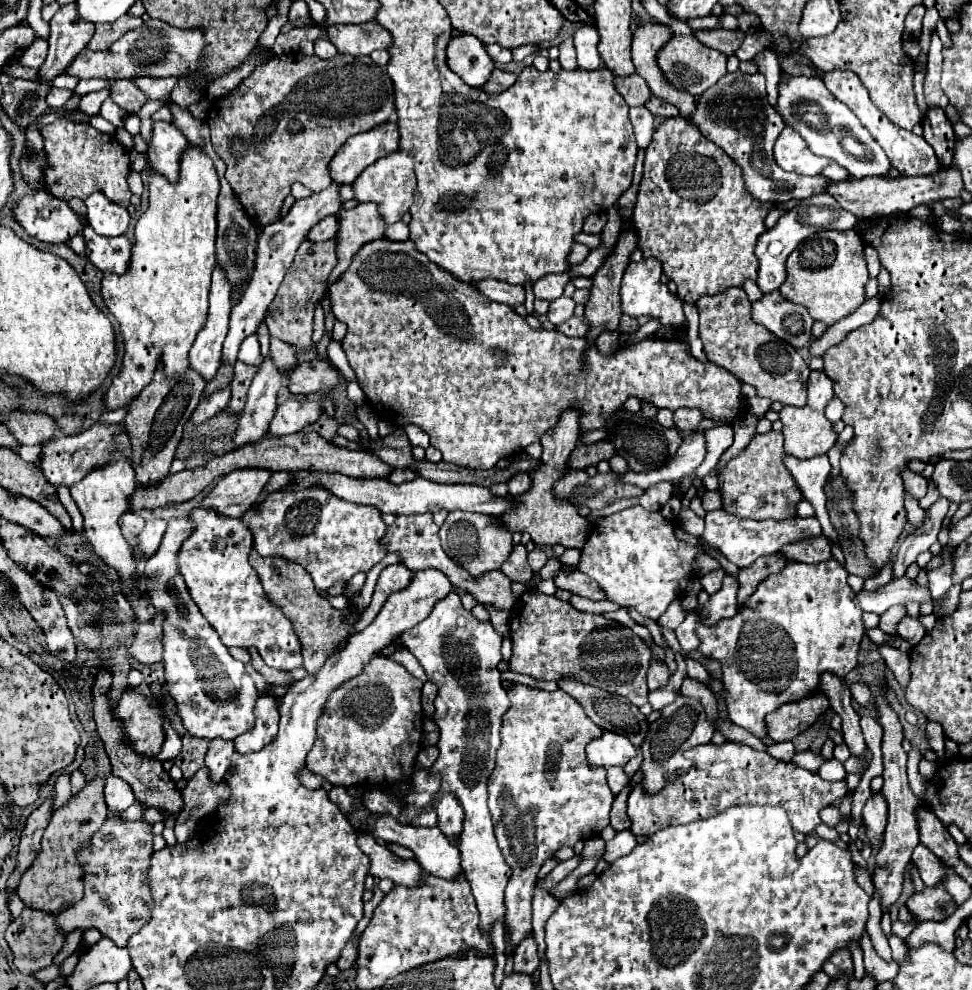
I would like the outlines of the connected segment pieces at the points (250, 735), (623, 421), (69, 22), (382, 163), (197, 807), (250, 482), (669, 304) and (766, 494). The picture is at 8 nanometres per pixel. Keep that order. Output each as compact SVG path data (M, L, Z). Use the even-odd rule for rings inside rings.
M260 696L256 706L254 706L254 726L240 734L234 744L240 754L250 754L256 750L262 750L272 738L276 736L278 730L278 720L280 720L280 700L274 696Z
M620 408L612 416L608 416L604 430L608 432L606 440L614 444L616 454L622 456L628 462L628 470L632 470L636 474L658 470L662 466L666 466L674 458L678 446L682 444L682 434L678 432L676 426L664 428L656 420L646 418L644 414L632 414L626 408Z
M78 4L62 6L52 18L52 40L48 38L48 58L40 66L40 82L52 82L64 72L68 62L72 62L80 50L86 48L94 36L96 26L78 16Z
M394 152L386 158L376 160L354 180L352 184L356 192L356 200L360 202L376 202L380 206L380 214L386 224L394 224L402 218L404 212L412 206L412 194L416 190L416 176L414 176L414 160L406 152Z
M202 766L190 780L188 780L188 786L184 788L184 810L180 812L180 818L174 820L174 834L178 838L178 842L186 842L190 840L198 820L206 814L212 814L224 800L228 800L228 792L230 792L230 786L228 782L224 782L226 778L222 778L220 782L214 782L212 776L210 776L210 770L206 766Z
M260 468L236 470L220 478L220 482L208 492L202 500L202 506L214 506L222 514L232 518L240 518L244 510L248 510L268 484L272 472Z
M644 258L640 262L630 262L630 268L626 268L626 272L624 272L622 290L620 290L622 314L628 314L632 318L648 316L650 320L658 320L662 326L672 328L676 342L688 346L690 340L688 340L688 328L686 328L686 316L682 310L682 302L660 280L662 280L662 262L660 260Z
M780 432L756 434L752 442L726 464L720 474L720 494L722 494L722 510L734 514L738 518L790 518L796 516L794 506L802 500L802 492L796 486L794 478L782 464L784 448L782 448Z

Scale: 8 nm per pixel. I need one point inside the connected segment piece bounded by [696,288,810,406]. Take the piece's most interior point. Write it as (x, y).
(731, 340)

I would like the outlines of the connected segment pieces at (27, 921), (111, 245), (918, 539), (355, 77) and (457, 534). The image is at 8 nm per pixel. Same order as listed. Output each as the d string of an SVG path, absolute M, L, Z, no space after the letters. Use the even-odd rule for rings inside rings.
M24 908L18 918L14 918L6 930L6 942L14 954L14 964L24 974L34 974L46 966L50 966L56 954L62 950L66 942L66 932L60 932L56 924L56 914L48 914L44 910Z
M90 226L84 228L82 236L86 238L86 256L98 270L120 274L128 268L128 254L132 244L126 236L106 238L96 234Z
M940 498L928 510L928 518L926 518L924 526L920 530L914 530L912 534L908 534L902 540L898 554L896 554L896 562L894 562L894 578L902 578L906 572L906 566L912 564L920 552L928 550L936 542L938 532L942 528L942 520L948 512L948 506L950 506L950 502L946 498Z
M292 52L292 54L284 54L284 56L274 56L270 62L256 66L256 70L246 76L228 96L220 98L216 102L216 112L210 112L210 130L212 130L212 146L216 150L216 154L226 162L226 180L232 186L236 198L240 200L240 204L244 206L246 214L258 224L258 226L266 226L272 224L280 218L282 214L282 204L286 200L286 196L290 194L290 186L292 182L302 182L306 188L310 188L312 192L320 192L324 188L330 186L332 178L330 178L330 162L336 156L336 152L344 146L344 142L360 132L368 132L388 120L394 118L394 86L392 80L388 78L386 70L380 68L376 62L372 62L370 56L350 56L350 54L338 54L336 58L332 58L332 62L320 62L320 58L316 56L304 56L300 52Z
M450 512L440 528L440 542L448 558L466 568L472 576L480 576L490 570L498 570L512 552L512 532L500 522L498 516L476 512Z

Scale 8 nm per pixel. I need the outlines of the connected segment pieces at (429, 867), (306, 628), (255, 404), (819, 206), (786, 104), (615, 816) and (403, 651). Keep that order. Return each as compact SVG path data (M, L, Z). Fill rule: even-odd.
M388 816L382 818L378 822L370 822L366 828L368 834L372 834L374 838L382 838L386 842L396 842L400 846L406 846L414 852L416 860L420 862L420 866L424 866L424 870L436 878L444 878L444 880L456 880L462 874L462 864L460 864L460 850L452 844L448 844L448 840L444 838L444 834L440 834L440 830L434 828L416 828L416 826L400 826L396 822L396 818Z
M252 550L250 564L258 572L268 598L272 598L272 602L276 600L276 604L282 606L284 614L288 614L292 618L296 632L300 634L304 668L308 670L308 674L314 674L316 670L320 670L320 666L326 662L326 658L336 651L340 640L348 638L354 632L354 624L358 622L362 612L356 610L354 606L348 606L348 616L344 616L342 610L336 610L334 606L330 606L330 602L314 590L312 576L296 562L289 562L280 556L264 558L256 550ZM322 626L332 626L332 630L322 630Z
M266 356L248 390L248 400L234 436L236 446L264 438L264 434L268 432L268 422L276 412L276 392L280 390L280 386L282 374L276 370L270 356Z
M814 194L812 198L806 198L800 202L798 208L786 212L774 228L766 230L760 236L760 242L756 246L756 256L760 262L760 270L758 270L758 286L764 294L770 294L774 290L778 290L782 286L782 282L786 280L786 268L784 262L788 258L788 254L802 242L806 240L810 234L816 234L820 230L850 230L854 228L854 224L858 222L858 218L854 214L848 214L848 210L844 210L836 198L832 198L830 194Z
M788 76L778 82L778 102L776 102L776 112L784 120L786 126L796 130L810 146L810 150L818 156L826 156L834 162L838 162L842 168L850 172L854 178L864 178L864 176L886 176L890 170L890 160L884 154L884 150L878 146L878 142L868 134L868 130L860 124L860 120L852 114L852 110L842 104L824 84L822 78L814 76ZM842 132L850 132L860 144L864 144L872 154L866 158L856 158L850 152L846 152L840 144Z
M626 786L620 794L616 794L616 800L614 800L614 806L612 806L612 812L610 812L610 826L614 830L628 830L632 826L628 814L626 814L626 800L628 800L628 794L630 794L630 786Z
M397 642L398 654L393 654L392 659L400 662L410 674L418 678L423 683L428 680L426 673L422 666L420 666L417 659L409 652L409 650Z

